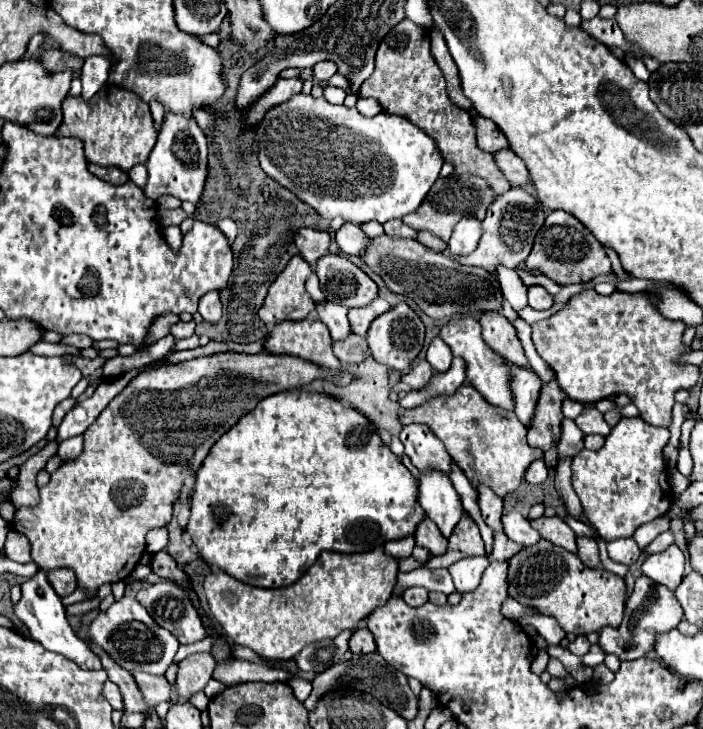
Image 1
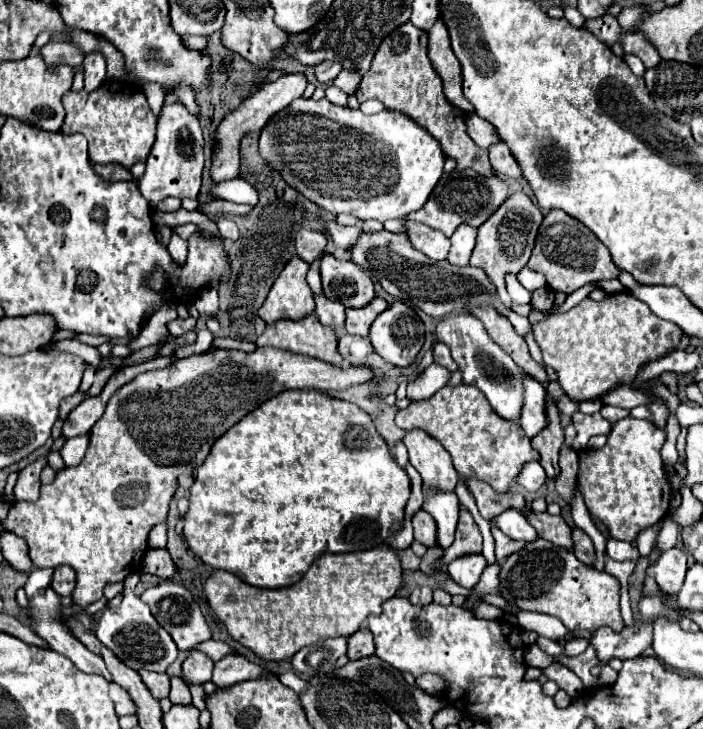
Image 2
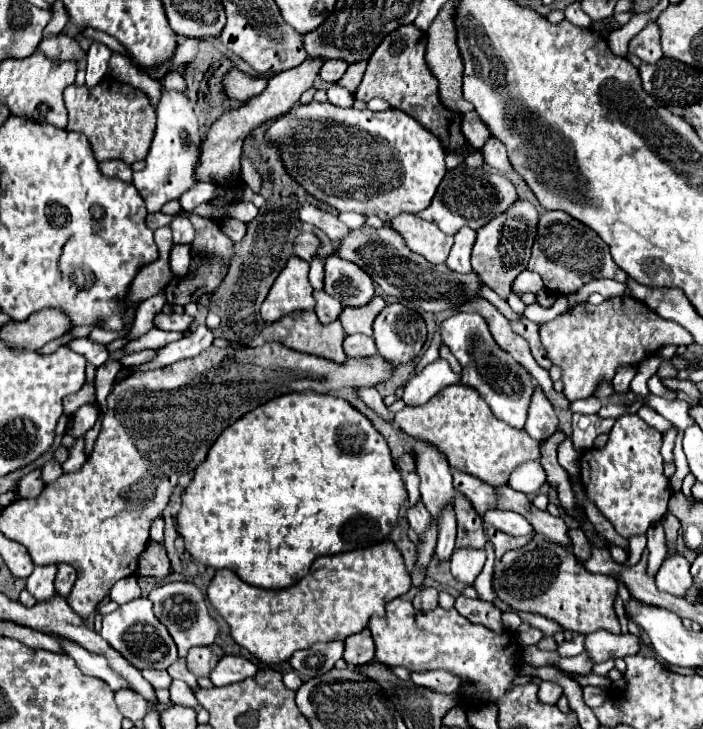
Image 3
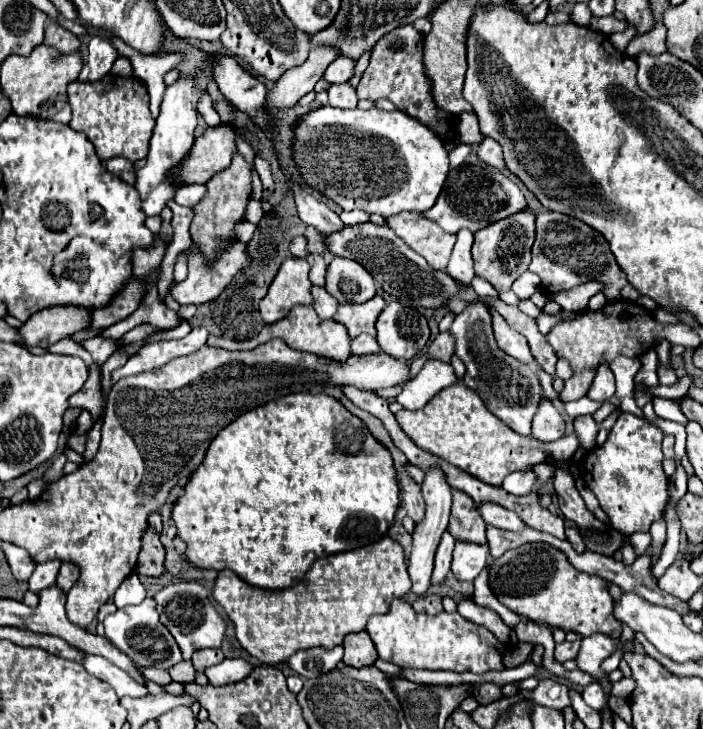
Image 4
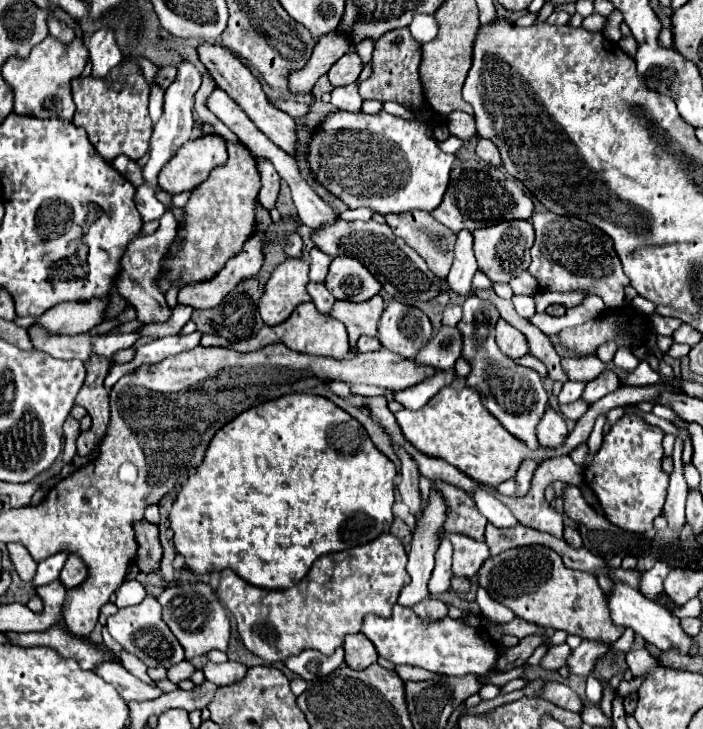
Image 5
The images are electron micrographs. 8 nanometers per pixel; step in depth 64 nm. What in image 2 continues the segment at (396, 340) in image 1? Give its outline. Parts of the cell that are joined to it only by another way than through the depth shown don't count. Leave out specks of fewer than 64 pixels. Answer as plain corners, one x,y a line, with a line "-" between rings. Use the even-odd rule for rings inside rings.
394,302
372,322
370,342
386,362
412,366
424,344
424,324
412,308

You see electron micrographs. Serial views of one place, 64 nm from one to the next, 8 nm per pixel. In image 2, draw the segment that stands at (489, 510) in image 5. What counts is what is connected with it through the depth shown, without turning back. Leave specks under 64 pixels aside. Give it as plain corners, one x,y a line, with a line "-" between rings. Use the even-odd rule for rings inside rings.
506,510
498,516
492,518
492,524
496,528
500,528
506,536
514,538
514,540
524,540
530,542
532,538
536,538
536,530
528,524
526,516
518,510

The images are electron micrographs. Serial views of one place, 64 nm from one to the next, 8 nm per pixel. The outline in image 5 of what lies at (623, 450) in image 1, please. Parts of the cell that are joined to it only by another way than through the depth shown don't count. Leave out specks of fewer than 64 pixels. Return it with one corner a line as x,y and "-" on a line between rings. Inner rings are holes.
624,414
616,424
612,424
610,432
604,436
602,448
596,454
592,466
584,470
584,480
594,490
604,516
618,528
624,528
626,532
648,532
652,528
654,518
662,514
666,490
668,490
668,474
662,470
662,464
660,464
664,456
662,438
664,438
664,432
658,426
648,424
644,418
636,414

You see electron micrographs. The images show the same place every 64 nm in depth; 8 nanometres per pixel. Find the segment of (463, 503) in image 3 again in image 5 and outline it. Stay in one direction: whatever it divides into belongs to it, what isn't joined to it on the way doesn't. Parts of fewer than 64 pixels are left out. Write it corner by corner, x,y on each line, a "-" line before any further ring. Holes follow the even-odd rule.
434,480
432,486
438,488
446,500
446,508
448,508
446,522
444,522
446,534
460,532
476,540
484,540
484,526
488,520
480,516
472,496
466,494
462,488
454,488
444,480

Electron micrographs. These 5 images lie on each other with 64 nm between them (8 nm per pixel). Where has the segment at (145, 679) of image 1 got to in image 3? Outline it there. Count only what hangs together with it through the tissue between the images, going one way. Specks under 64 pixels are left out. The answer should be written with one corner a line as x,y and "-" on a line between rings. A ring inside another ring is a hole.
142,670
142,676
154,686
154,688
170,688
172,678
166,670

